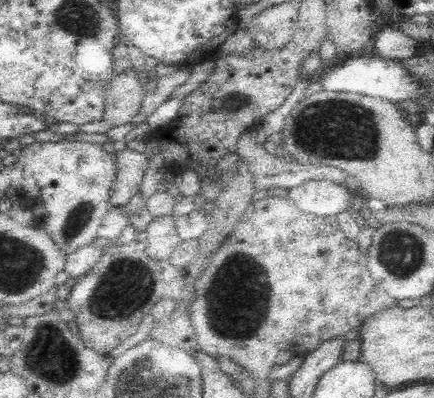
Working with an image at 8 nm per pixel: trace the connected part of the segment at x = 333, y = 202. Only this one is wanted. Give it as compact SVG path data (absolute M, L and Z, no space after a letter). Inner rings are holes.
M308 180L300 186L289 189L289 198L295 202L300 210L316 216L337 216L341 212L350 209L349 202L354 192L345 186L334 184L330 180Z

